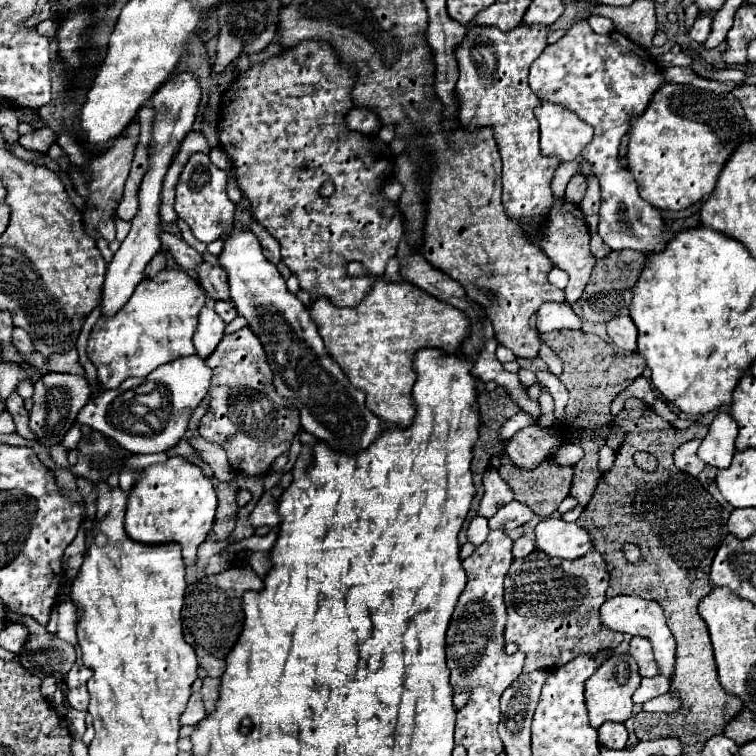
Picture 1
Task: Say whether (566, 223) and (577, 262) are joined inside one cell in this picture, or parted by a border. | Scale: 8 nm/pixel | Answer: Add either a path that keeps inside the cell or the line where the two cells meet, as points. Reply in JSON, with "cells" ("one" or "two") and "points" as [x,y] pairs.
{"cells":"one","points":[[573,241]]}

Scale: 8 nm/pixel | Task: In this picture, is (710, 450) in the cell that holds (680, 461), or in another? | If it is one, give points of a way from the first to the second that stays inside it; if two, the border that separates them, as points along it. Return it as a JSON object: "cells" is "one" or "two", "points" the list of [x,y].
{"cells":"two","points":[[701,440],[701,446],[697,451],[697,455],[706,463],[706,466]]}

